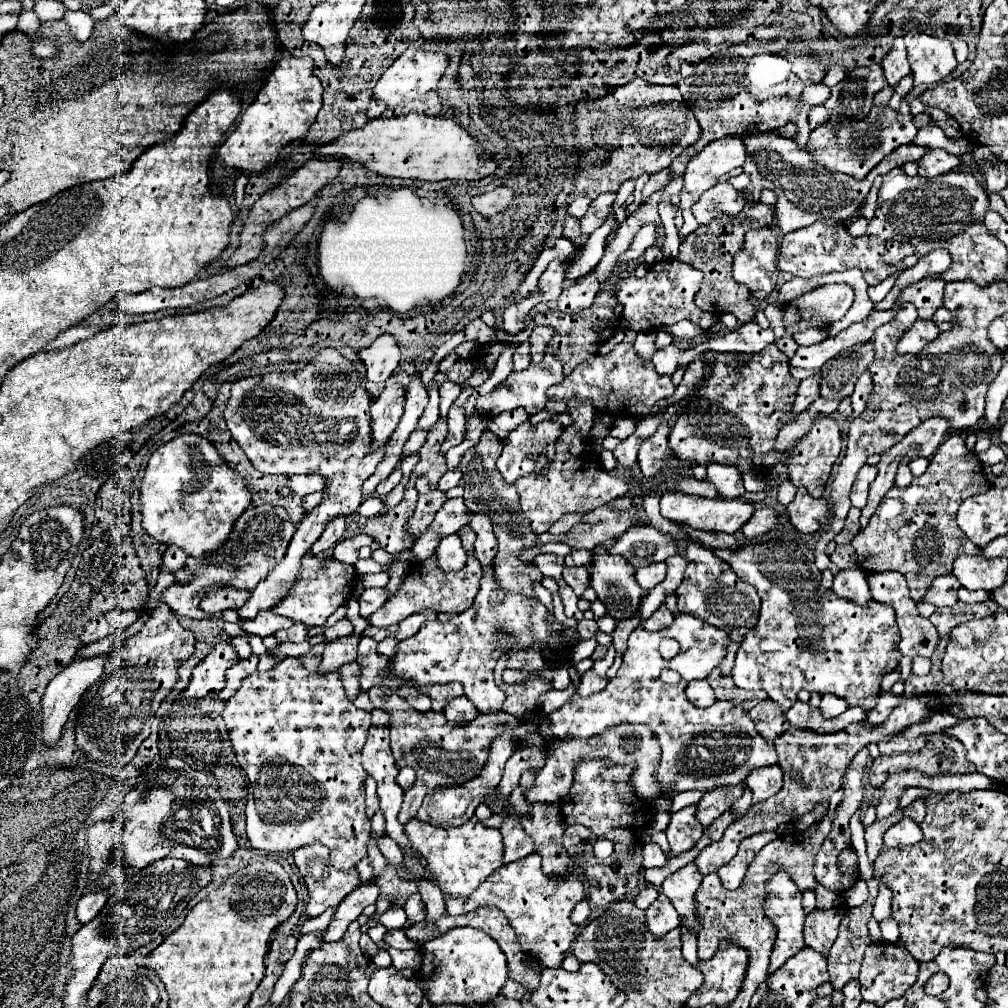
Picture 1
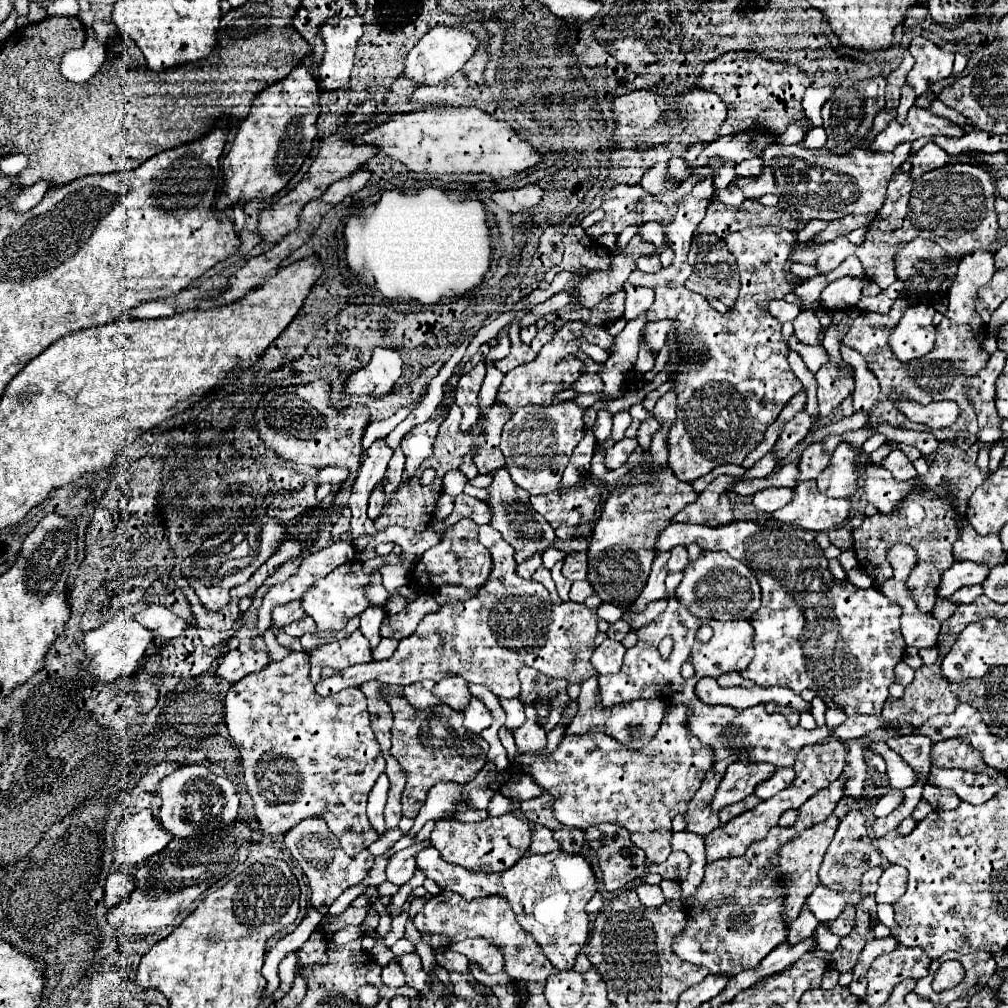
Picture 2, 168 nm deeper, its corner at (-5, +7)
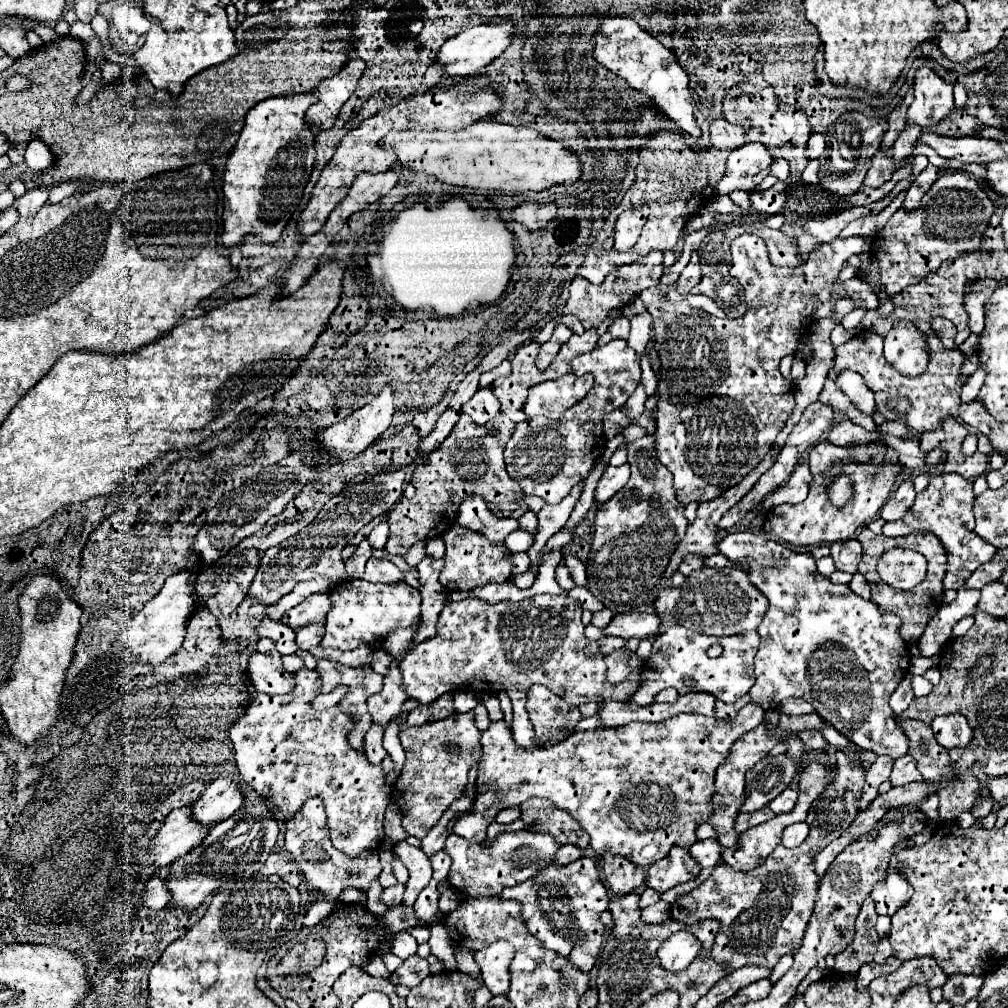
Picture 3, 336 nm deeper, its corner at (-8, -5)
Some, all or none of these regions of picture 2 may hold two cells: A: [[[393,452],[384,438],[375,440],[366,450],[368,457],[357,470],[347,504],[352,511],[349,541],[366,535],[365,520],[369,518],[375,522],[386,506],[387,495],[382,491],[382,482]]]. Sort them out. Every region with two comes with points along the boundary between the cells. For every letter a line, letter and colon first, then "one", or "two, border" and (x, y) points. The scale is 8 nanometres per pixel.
A: two, border (381, 482), (372, 490), (369, 496), (367, 502), (368, 517)

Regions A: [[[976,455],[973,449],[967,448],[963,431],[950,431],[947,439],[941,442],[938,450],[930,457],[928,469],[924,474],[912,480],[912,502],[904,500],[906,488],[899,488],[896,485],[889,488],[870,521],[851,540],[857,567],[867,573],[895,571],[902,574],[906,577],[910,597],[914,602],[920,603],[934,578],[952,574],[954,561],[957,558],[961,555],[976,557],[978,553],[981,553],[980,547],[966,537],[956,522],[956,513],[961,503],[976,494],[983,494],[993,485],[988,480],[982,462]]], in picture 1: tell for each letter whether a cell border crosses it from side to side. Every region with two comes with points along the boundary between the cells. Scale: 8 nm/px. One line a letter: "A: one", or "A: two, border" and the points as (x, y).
A: one

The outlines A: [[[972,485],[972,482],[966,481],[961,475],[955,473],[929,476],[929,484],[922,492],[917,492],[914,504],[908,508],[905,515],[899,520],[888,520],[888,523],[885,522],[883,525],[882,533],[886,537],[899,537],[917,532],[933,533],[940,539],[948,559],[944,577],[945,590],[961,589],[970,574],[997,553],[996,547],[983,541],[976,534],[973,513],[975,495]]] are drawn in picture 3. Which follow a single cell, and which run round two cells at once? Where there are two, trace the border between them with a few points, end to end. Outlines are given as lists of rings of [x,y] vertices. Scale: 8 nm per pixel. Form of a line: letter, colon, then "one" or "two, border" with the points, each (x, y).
A: one

